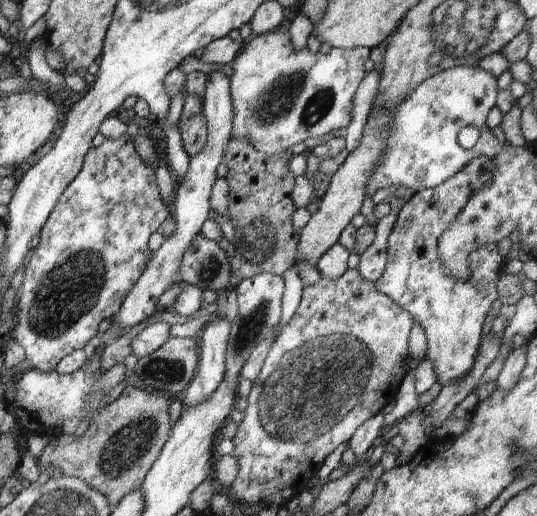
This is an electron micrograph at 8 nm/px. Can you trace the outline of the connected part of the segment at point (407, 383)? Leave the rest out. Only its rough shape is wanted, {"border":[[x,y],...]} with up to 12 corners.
{"border":[[414,371],[400,383],[395,401],[383,413],[385,431],[419,408]]}

